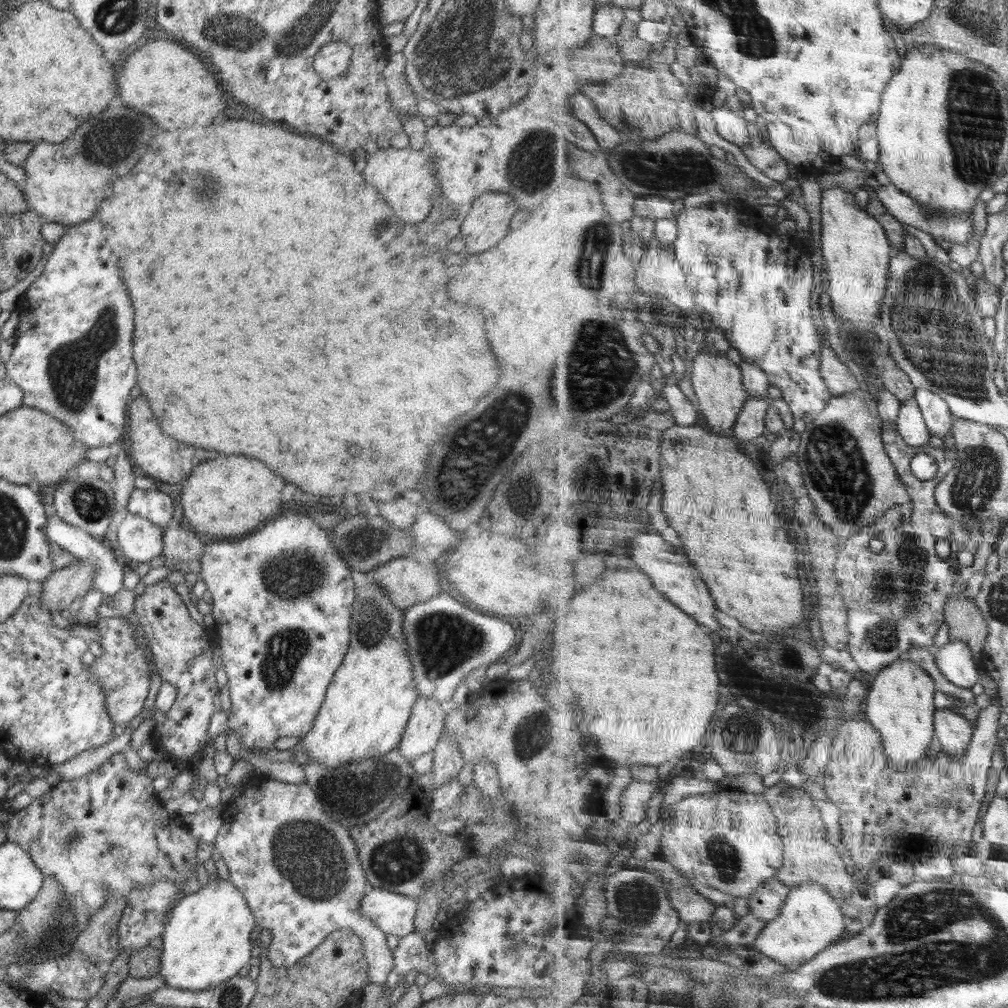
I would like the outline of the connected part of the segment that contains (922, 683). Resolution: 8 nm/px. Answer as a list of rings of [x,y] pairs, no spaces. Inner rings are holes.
[[[897,661],[880,670],[873,679],[866,702],[866,718],[881,732],[893,769],[909,771],[930,755],[930,746],[937,734],[936,692],[938,687],[934,677],[914,662]]]

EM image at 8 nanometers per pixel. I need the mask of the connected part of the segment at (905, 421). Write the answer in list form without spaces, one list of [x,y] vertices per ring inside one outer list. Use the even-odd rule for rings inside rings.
[[[917,397],[908,399],[908,402],[903,404],[898,423],[899,431],[908,444],[921,447],[930,440],[931,430]]]

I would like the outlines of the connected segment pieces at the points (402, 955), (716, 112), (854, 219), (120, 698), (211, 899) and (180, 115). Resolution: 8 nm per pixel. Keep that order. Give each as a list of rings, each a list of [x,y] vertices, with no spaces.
[[[412,931],[399,937],[397,947],[393,950],[393,965],[400,976],[406,975],[410,970],[430,972],[430,966],[434,962],[433,951],[421,933]]]
[[[727,105],[712,110],[719,134],[726,140],[735,143],[740,148],[752,144],[750,123],[742,118],[742,113],[732,110]]]
[[[830,188],[823,192],[822,198],[822,249],[823,255],[829,265],[829,274],[831,281],[831,291],[833,308],[840,318],[840,324],[845,327],[852,327],[853,331],[882,331],[882,307],[885,306],[890,282],[890,273],[895,257],[893,244],[890,242],[885,225],[872,216],[865,209],[860,208],[856,202],[854,192],[846,192],[844,188]]]
[[[118,617],[98,619],[94,630],[98,632],[98,641],[102,648],[102,655],[83,660],[89,664],[89,669],[95,683],[105,694],[105,705],[114,724],[128,726],[144,708],[144,700],[150,690],[150,672],[145,652],[138,645],[136,626],[132,617]]]
[[[209,880],[200,890],[180,899],[171,910],[171,917],[162,936],[161,967],[158,975],[163,976],[165,986],[195,991],[206,990],[238,975],[241,968],[250,965],[250,934],[256,924],[244,895],[230,880]]]
[[[149,40],[146,46],[137,48],[136,52],[126,60],[124,72],[118,78],[118,92],[124,100],[126,106],[150,116],[156,122],[154,136],[164,134],[164,132],[176,132],[176,130],[190,130],[195,128],[195,122],[202,122],[202,124],[212,124],[214,118],[226,108],[224,96],[214,80],[214,76],[210,78],[210,72],[204,68],[202,60],[195,57],[189,49],[186,49],[181,43],[178,46],[175,42],[170,40]]]

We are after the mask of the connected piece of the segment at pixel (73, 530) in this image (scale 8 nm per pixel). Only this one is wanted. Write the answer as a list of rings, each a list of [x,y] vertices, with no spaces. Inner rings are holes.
[[[50,509],[47,518],[47,537],[54,546],[62,546],[70,554],[74,554],[76,558],[88,559],[96,567],[93,586],[94,589],[102,592],[103,595],[114,597],[116,592],[120,592],[124,588],[123,578],[129,566],[118,558],[117,552],[105,539],[96,538],[88,534],[85,530],[64,522]]]

